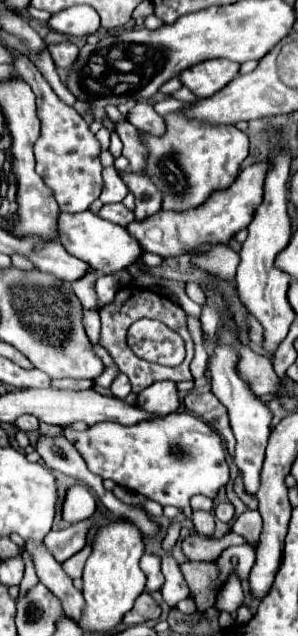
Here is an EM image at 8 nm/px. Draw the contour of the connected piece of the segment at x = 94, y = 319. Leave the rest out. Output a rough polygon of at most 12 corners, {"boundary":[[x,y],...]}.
{"boundary":[[84,310],[86,334],[98,342],[100,316],[96,310]]}

